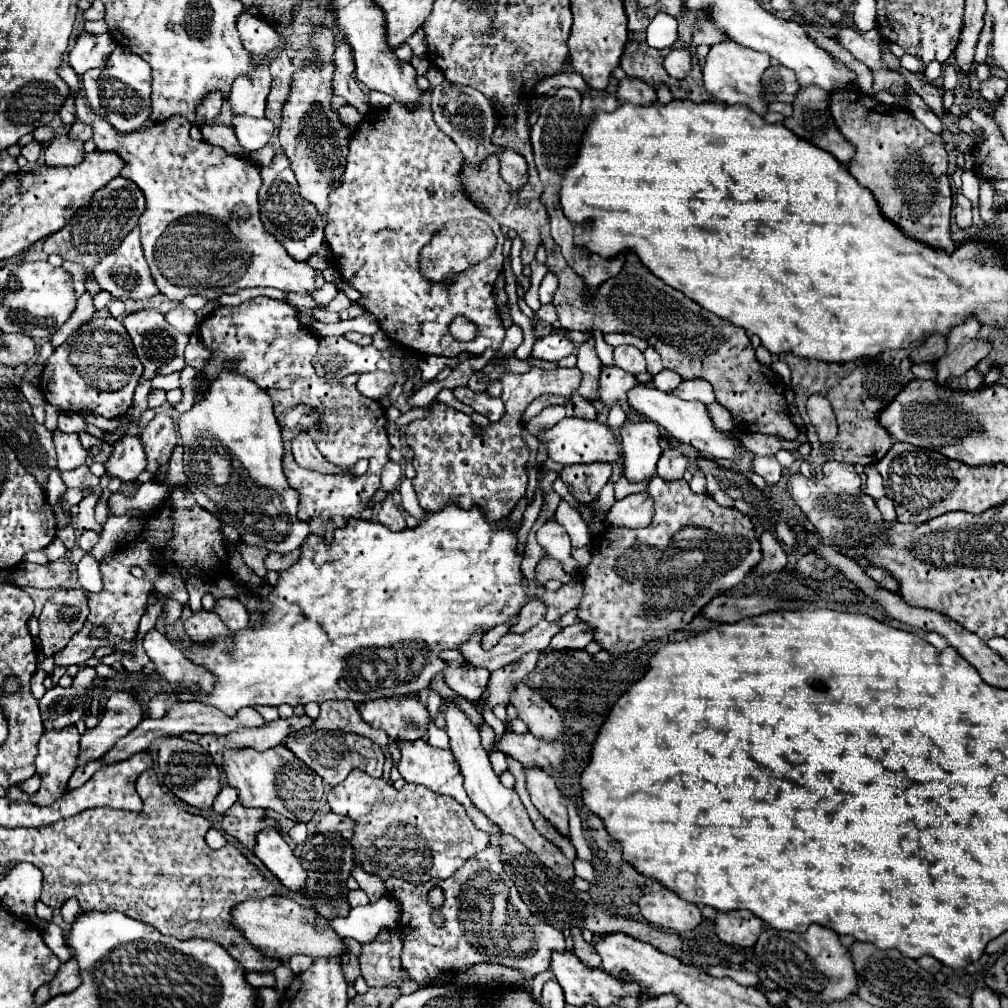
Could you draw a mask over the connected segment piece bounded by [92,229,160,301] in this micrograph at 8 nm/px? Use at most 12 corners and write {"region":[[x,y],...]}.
{"region":[[140,231],[92,271],[114,299],[150,299],[158,285]]}

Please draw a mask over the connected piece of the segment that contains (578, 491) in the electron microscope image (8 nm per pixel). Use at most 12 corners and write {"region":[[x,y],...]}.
{"region":[[566,465],[560,479],[578,501],[594,501],[612,465]]}

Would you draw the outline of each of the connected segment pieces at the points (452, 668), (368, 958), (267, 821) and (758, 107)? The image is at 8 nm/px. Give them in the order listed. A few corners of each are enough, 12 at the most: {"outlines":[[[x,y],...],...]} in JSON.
{"outlines":[[[444,651],[446,685],[478,701],[490,681],[488,669],[462,669],[460,651]],[[378,933],[362,947],[362,977],[370,987],[400,985],[414,993],[414,979],[400,979],[402,933]],[[230,807],[224,833],[254,847],[256,833],[278,823],[258,809]],[[726,39],[712,45],[704,87],[758,115],[770,57]]]}

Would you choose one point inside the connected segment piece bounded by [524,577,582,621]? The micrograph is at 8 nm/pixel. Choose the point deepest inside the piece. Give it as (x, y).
(568, 597)

